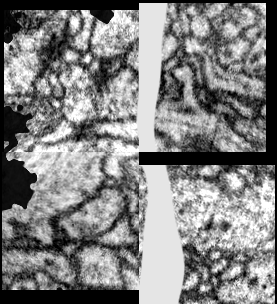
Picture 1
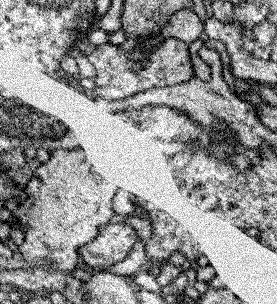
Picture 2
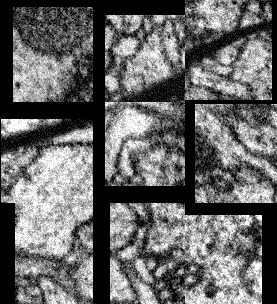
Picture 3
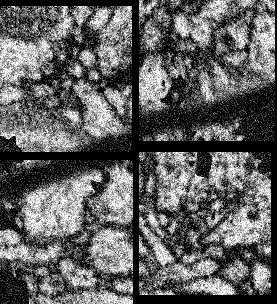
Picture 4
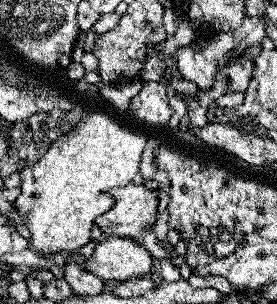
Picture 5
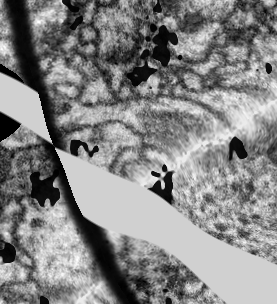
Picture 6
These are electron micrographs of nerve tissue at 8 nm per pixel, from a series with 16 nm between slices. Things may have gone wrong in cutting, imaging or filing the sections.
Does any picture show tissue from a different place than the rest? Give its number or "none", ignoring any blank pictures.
none

